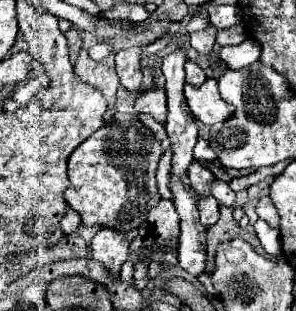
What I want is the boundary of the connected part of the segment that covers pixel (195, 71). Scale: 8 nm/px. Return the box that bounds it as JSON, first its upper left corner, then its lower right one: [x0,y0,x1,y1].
[186,62,206,86]

